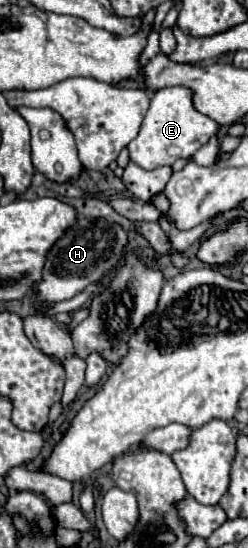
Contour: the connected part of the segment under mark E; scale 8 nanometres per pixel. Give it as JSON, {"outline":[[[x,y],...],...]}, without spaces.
{"outline":[[[165,87],[153,93],[151,105],[143,119],[139,135],[127,145],[129,157],[143,169],[157,169],[161,165],[173,165],[179,157],[193,157],[193,153],[215,135],[219,125],[195,111],[191,103],[191,91],[185,87]]]}

